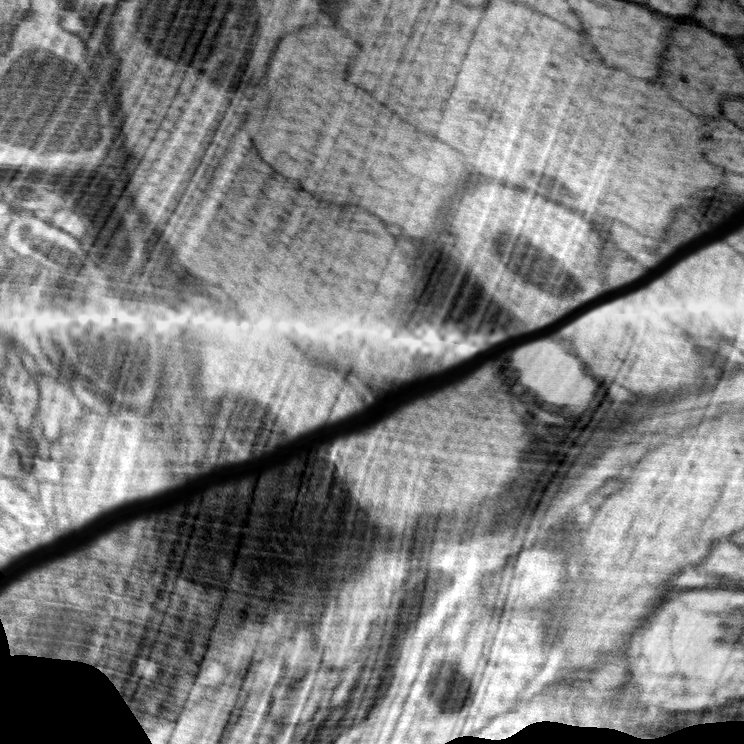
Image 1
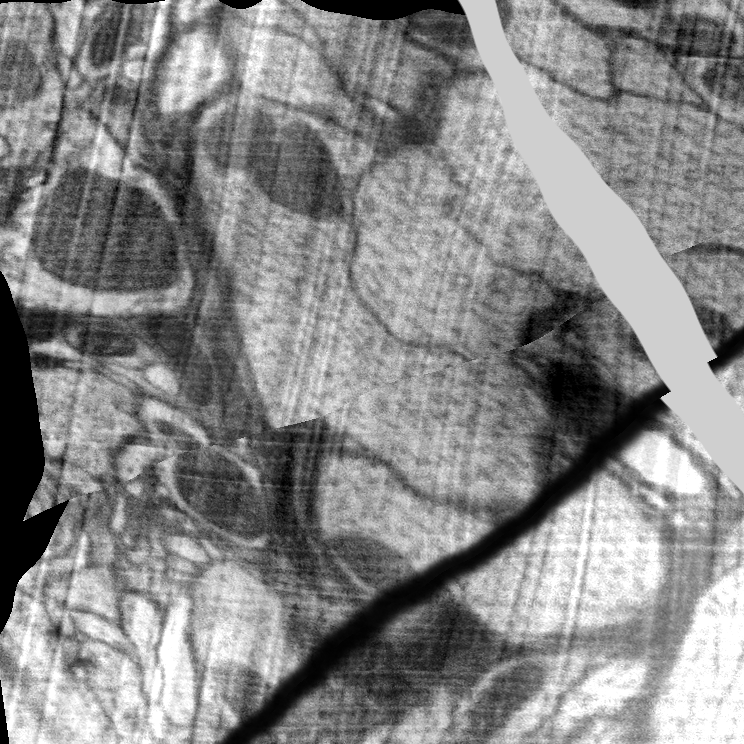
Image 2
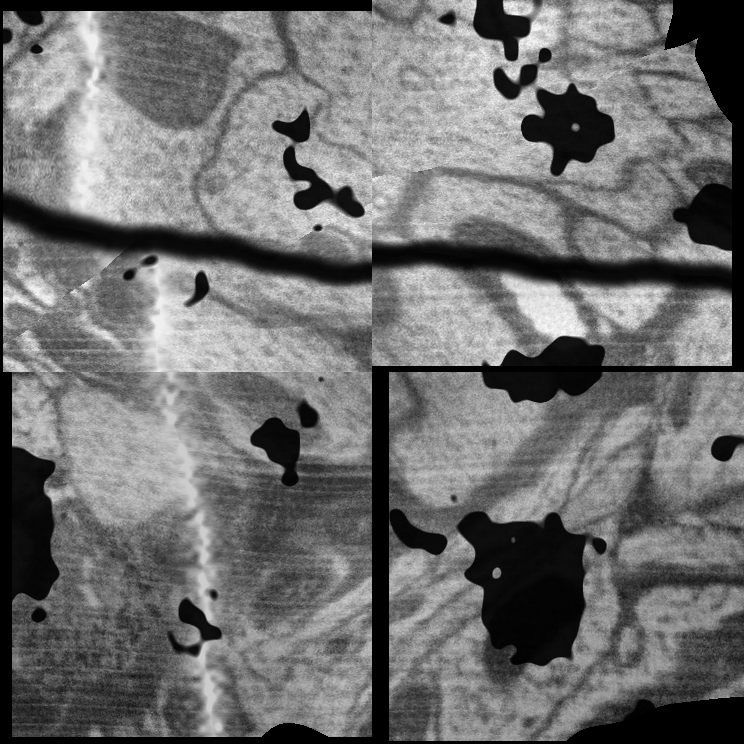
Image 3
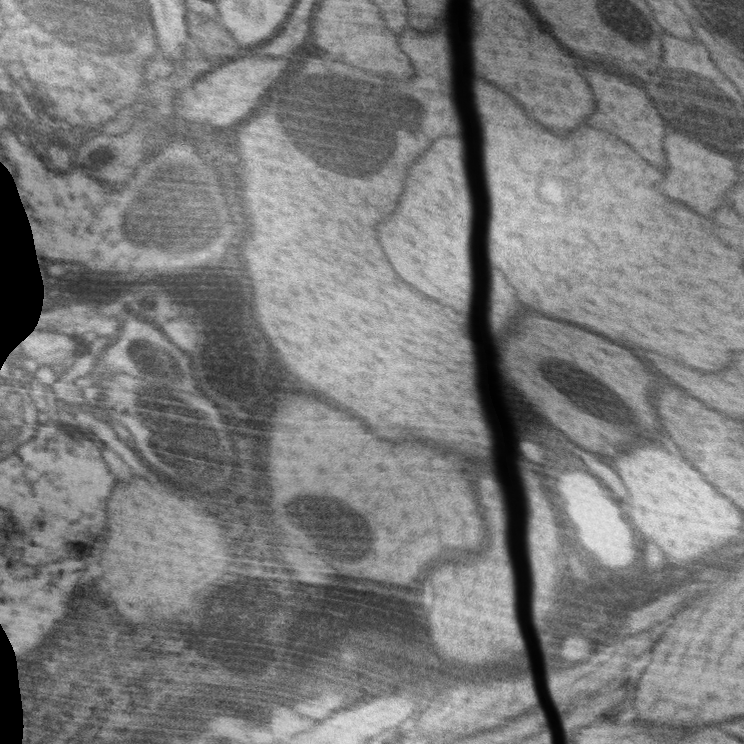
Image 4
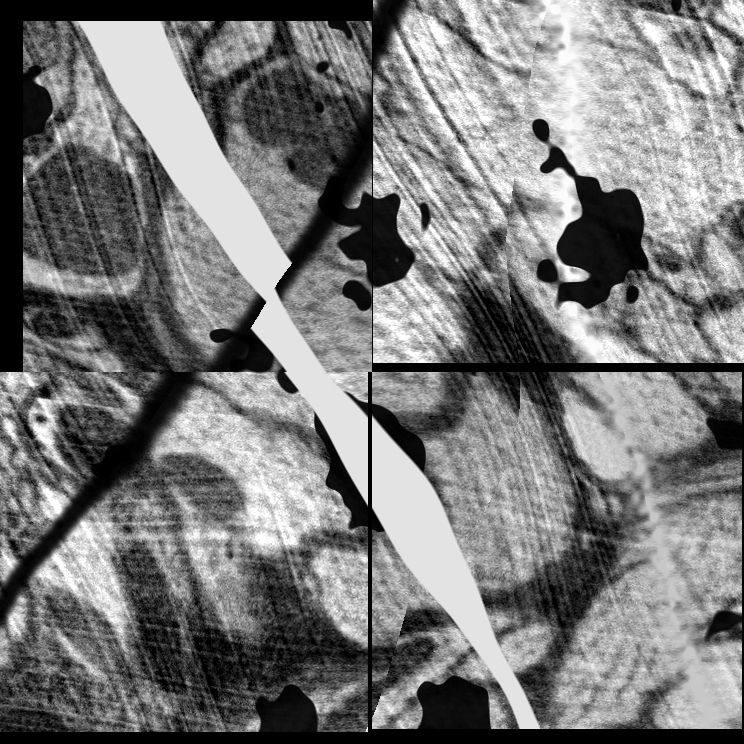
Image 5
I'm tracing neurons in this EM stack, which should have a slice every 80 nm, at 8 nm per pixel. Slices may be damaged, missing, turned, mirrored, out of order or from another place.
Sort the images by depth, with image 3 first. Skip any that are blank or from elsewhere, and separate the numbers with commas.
3, 4, 1, 5, 2

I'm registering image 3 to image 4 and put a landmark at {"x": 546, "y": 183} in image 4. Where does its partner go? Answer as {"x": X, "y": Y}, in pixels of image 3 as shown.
{"x": 409, "y": 74}

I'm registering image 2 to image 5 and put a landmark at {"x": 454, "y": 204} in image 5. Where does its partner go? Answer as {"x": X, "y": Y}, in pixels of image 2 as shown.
{"x": 481, "y": 285}

